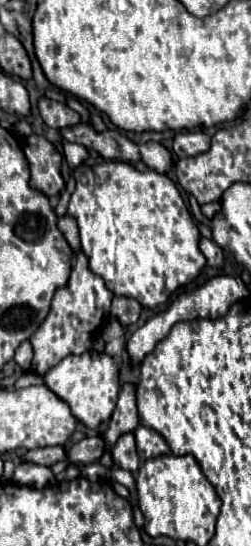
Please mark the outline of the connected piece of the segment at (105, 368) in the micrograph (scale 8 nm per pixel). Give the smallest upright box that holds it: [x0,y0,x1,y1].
[44,351,118,429]

